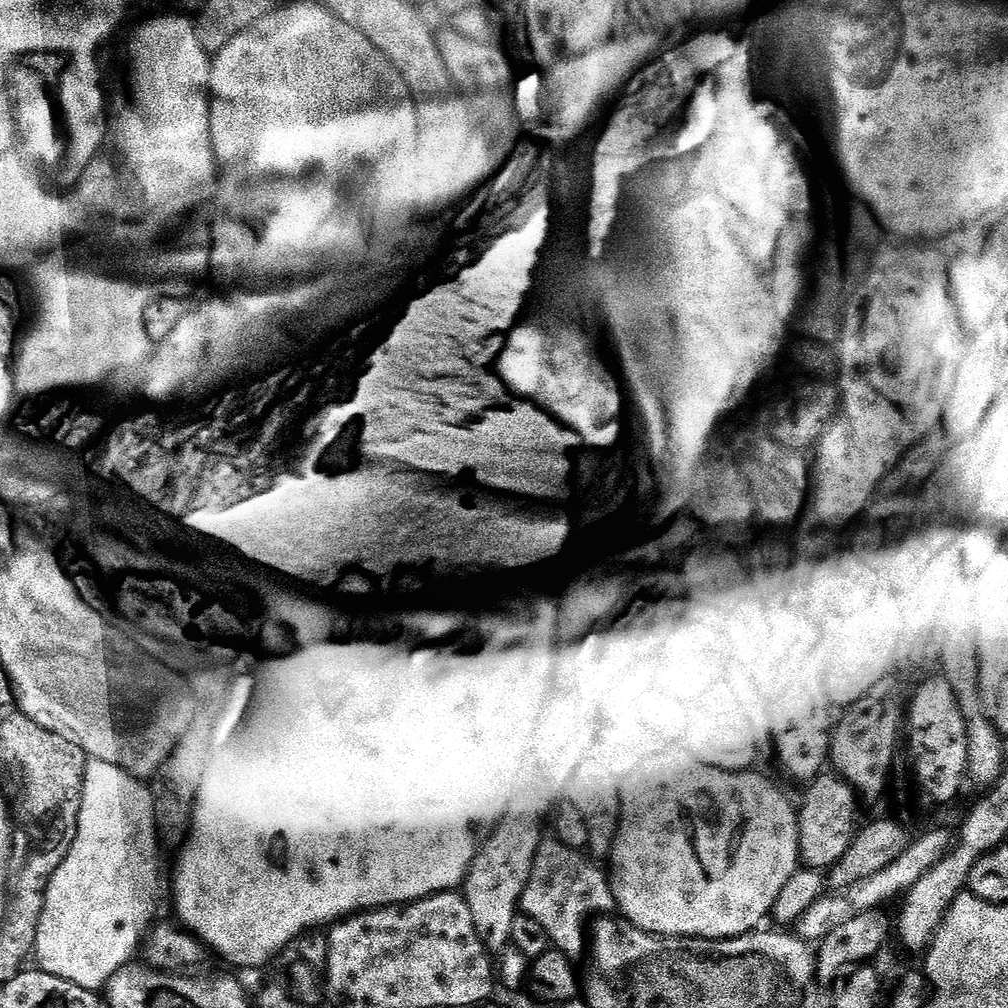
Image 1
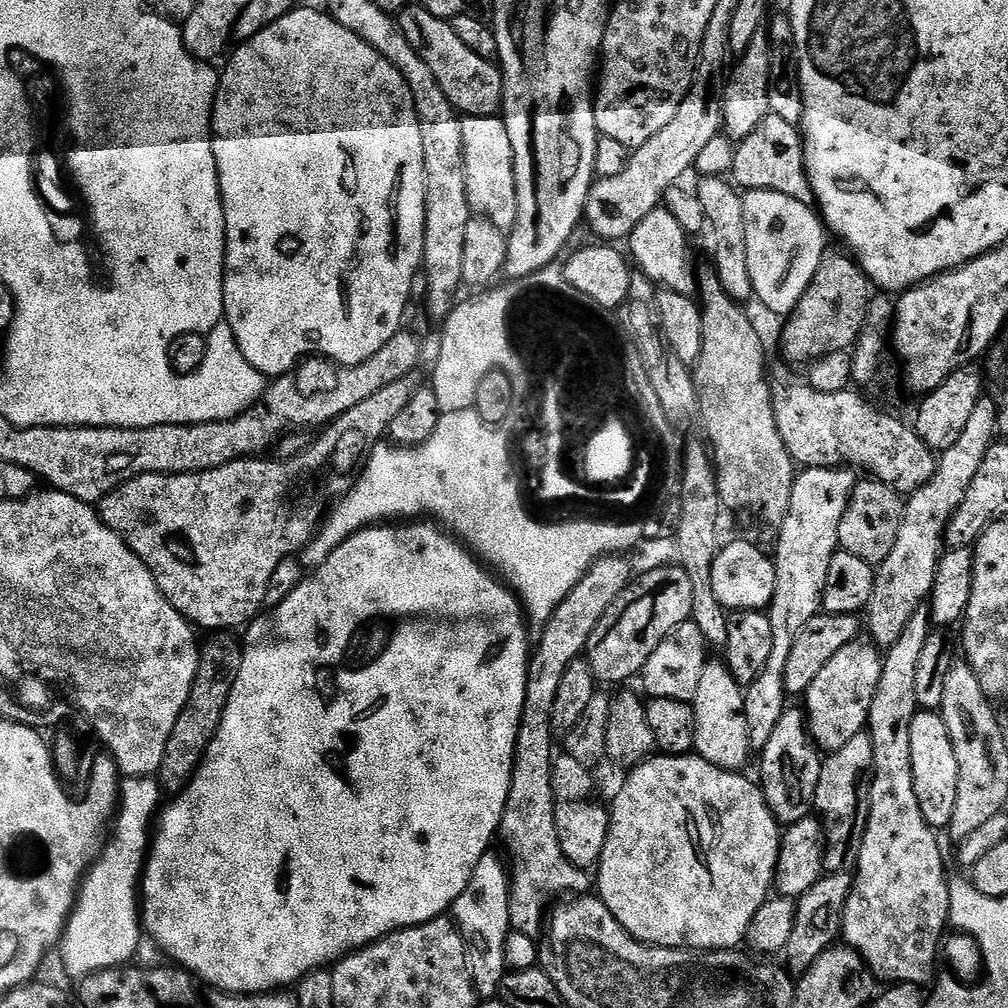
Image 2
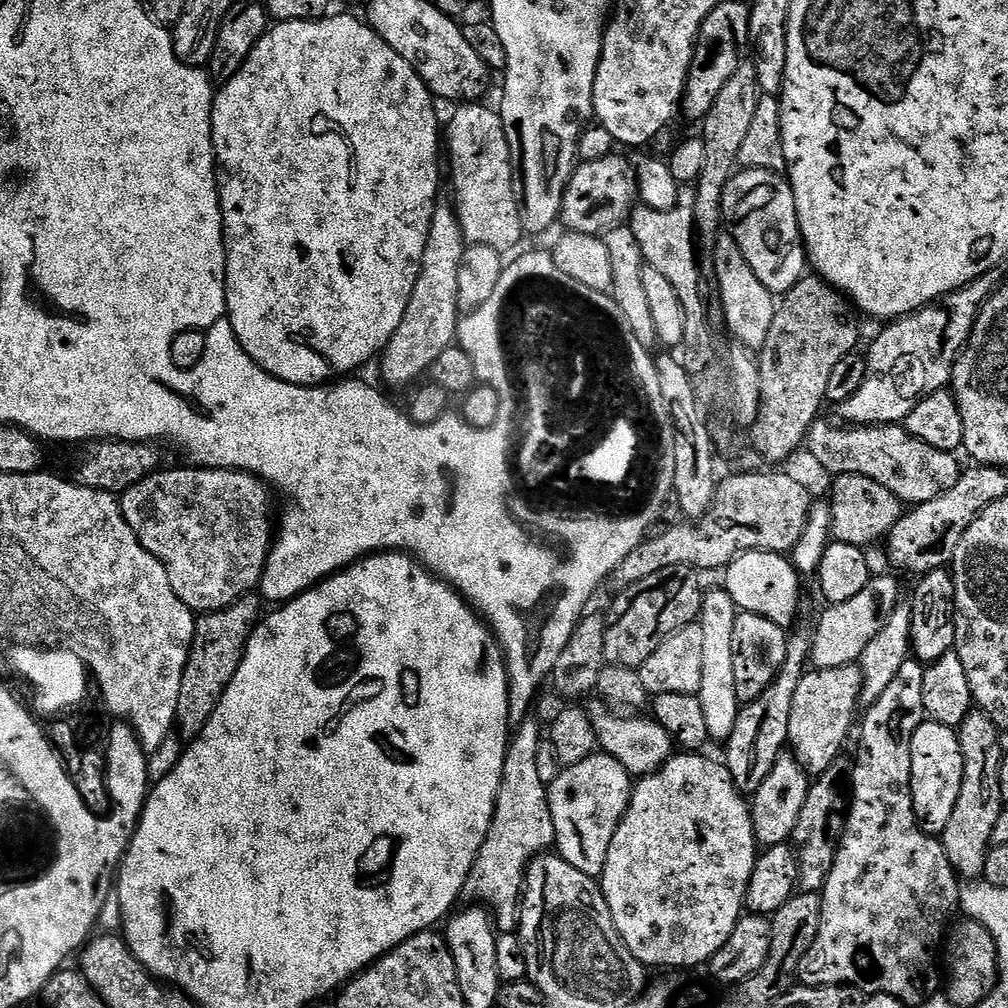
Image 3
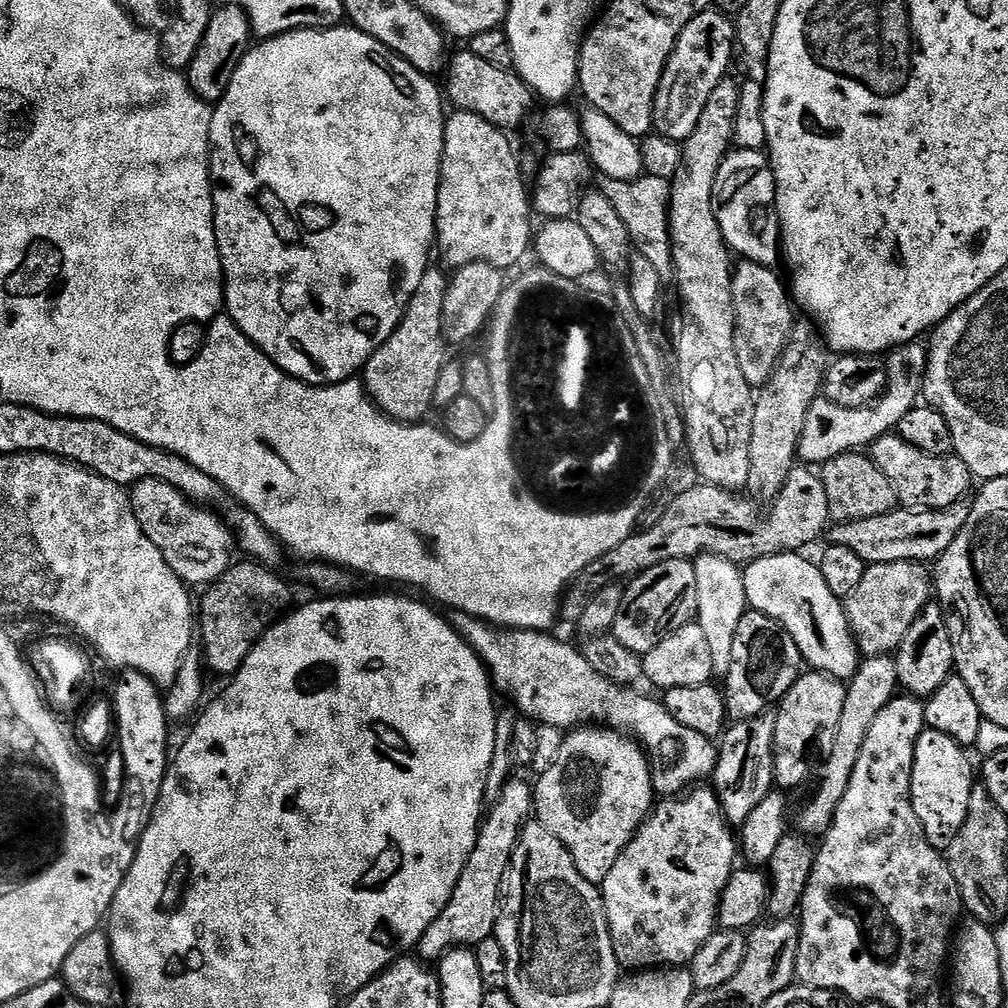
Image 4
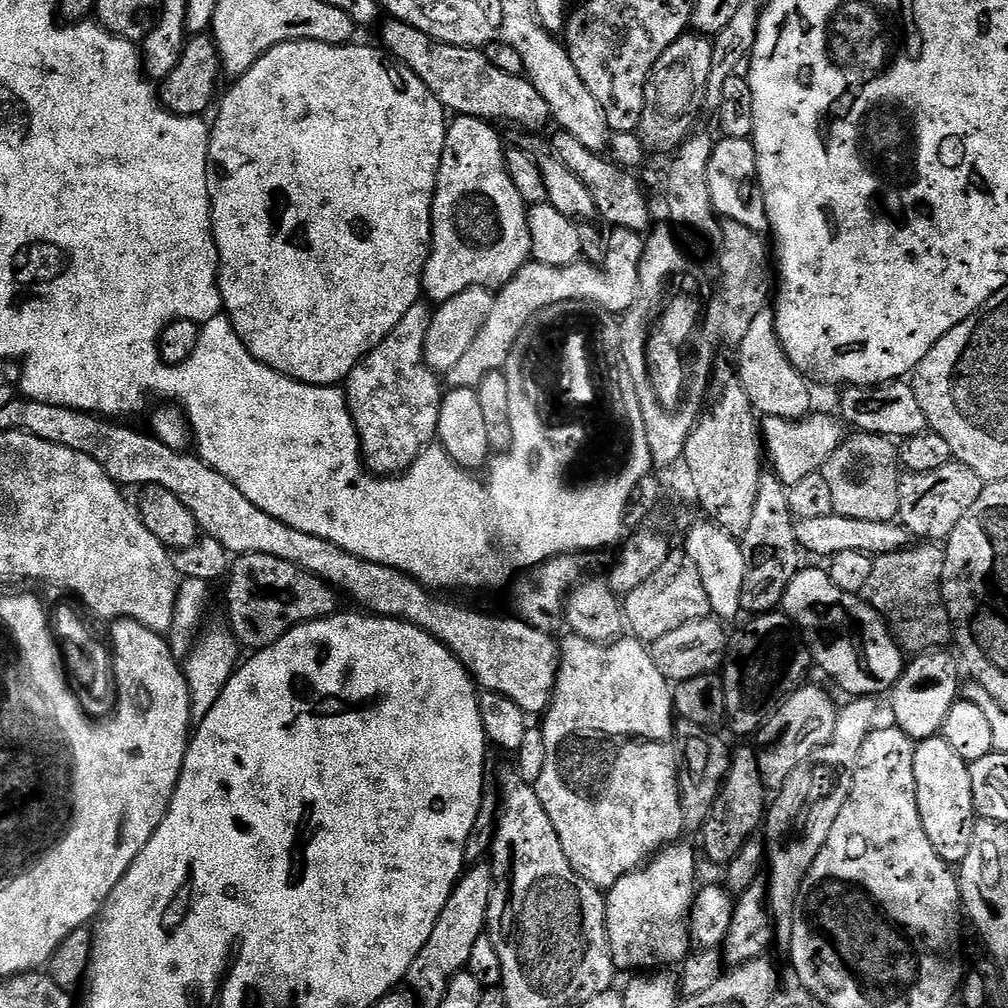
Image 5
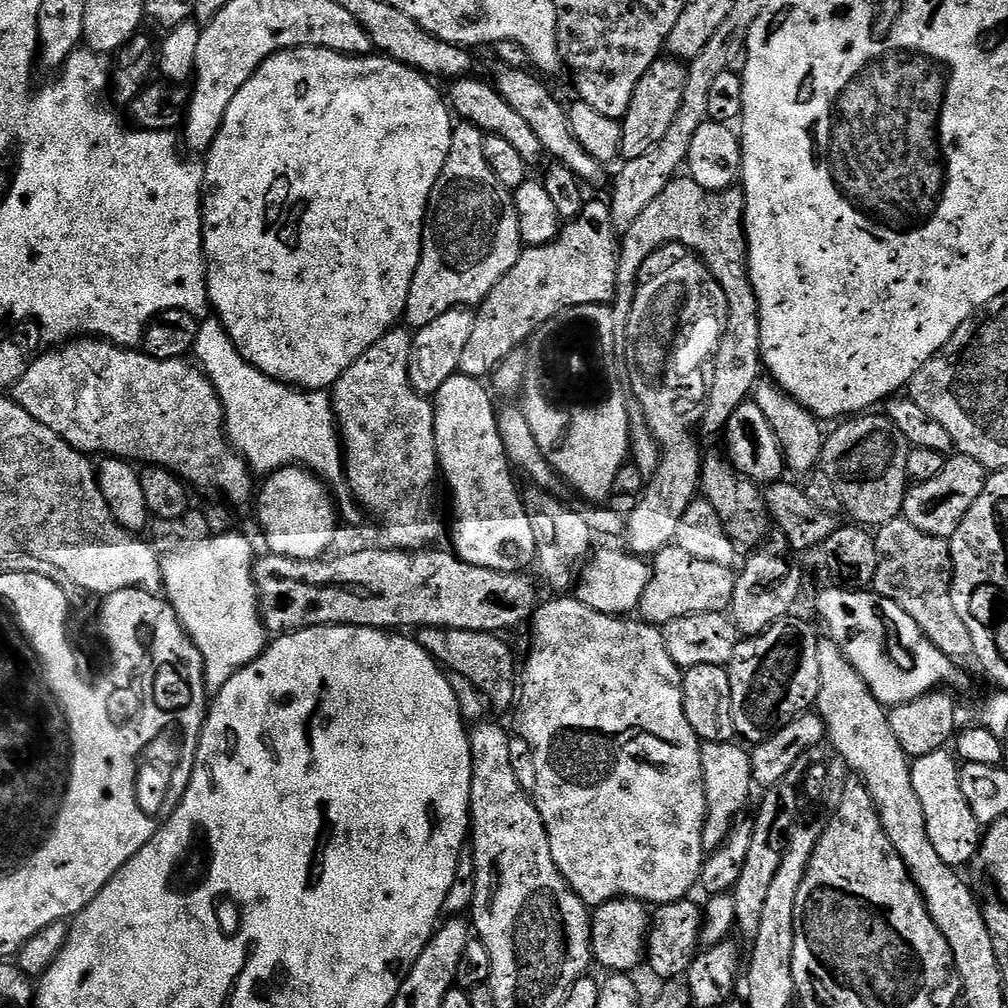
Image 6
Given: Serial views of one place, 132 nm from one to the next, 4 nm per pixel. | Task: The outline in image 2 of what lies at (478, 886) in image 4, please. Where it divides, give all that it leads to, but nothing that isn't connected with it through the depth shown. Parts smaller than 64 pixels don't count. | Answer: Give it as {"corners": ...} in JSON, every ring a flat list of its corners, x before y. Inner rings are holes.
{"corners":[[627,555,601,556,580,579,578,586,574,586,574,590,570,590,570,594,562,598,558,610,550,614,550,622,539,629,540,641,537,644,535,641,528,657,526,698,518,726,512,781,498,833,499,839,504,839,504,844,512,855,510,922,511,931,518,934,539,937,546,927,546,917,553,901,569,894,587,893,594,884,593,877,585,869,574,866,570,858,562,854,562,846,558,842,558,801,551,789,554,698,562,682,562,674,566,674,574,661,581,659,582,653,587,649,590,634,594,634,594,626,598,626,606,610,610,610,610,606,624,593,633,579,632,562]]}

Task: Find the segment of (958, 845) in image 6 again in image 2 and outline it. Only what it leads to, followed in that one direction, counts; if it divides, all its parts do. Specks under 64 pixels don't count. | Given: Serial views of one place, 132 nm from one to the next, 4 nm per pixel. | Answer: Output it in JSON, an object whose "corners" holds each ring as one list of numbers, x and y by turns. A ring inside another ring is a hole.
{"corners":[[917,711,916,717,910,722,910,766,914,774,914,795,918,798,918,810,922,810,922,818,926,818,934,830,947,829,954,814,954,798,958,798,958,758,954,758,954,742,950,742,950,730,946,730,946,722,939,711]]}

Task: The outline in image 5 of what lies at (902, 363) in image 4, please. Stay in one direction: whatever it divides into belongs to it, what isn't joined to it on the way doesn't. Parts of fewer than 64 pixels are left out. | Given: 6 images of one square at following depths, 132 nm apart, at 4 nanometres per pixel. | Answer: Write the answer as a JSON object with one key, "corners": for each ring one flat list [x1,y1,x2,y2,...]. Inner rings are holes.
{"corners":[[819,410,813,411,802,420,787,420,786,418,763,417,759,421,762,433,762,448,771,471,783,484,793,485,802,482,802,478,810,478,810,474,823,469,826,458,838,450,844,440,846,428,835,415,827,416]]}

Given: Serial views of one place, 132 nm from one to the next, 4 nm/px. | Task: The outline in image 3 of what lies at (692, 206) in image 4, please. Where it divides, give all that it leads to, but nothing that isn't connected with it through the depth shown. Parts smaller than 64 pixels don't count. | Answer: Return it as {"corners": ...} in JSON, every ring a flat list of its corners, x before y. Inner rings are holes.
{"corners":[[752,62,741,63,739,70,730,77,730,82,722,86,718,98,714,98,714,106,710,106,710,114,706,114,706,118,702,121,704,159,700,161,700,176,694,185,695,231,701,241,702,239,711,241,721,231,722,194,737,167,738,149,742,147,742,141,746,138,746,130,750,130,750,121,754,118,757,99,756,65]]}

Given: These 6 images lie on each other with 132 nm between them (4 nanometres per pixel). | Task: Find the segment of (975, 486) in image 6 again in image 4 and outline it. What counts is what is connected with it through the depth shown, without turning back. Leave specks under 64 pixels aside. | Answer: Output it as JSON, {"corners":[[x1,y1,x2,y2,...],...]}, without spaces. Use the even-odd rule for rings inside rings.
{"corners":[[889,434,878,438,870,449,872,460,886,476,886,482,894,490,897,501,908,510,935,510,951,508,965,499,973,491,974,477,972,471,955,454,935,456,918,450,918,446,910,446,901,436]]}

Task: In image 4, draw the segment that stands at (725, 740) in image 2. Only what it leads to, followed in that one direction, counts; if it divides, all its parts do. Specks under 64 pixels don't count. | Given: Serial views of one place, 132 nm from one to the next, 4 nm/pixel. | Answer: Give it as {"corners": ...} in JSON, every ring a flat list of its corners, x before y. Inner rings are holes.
{"corners":[[709,552,695,557,694,563,698,574,698,610,694,620,702,626,702,631,706,634,713,673,724,678,730,670,738,622,742,622,745,612,749,611,748,599,744,593,744,574,724,556,715,556]]}

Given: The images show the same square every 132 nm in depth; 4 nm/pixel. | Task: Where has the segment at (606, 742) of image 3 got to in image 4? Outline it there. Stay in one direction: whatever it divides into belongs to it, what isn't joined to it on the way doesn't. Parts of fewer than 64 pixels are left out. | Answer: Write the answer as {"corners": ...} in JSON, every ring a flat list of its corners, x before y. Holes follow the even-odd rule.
{"corners":[[458,611,451,613,450,623,479,654,493,685,512,695,511,703,521,717,561,730,607,726,639,741,645,753,650,754,652,791,657,797,675,798,707,781,716,771,718,748,709,737,682,726,659,699,639,696,631,687,602,678,586,662,583,651,575,652,551,631,505,630]]}

